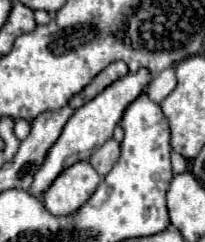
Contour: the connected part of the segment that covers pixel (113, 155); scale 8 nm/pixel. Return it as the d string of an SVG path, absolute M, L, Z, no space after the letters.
M108 140L98 152L92 154L90 164L104 178L114 168L114 164L118 162L118 158L120 158L120 142Z

